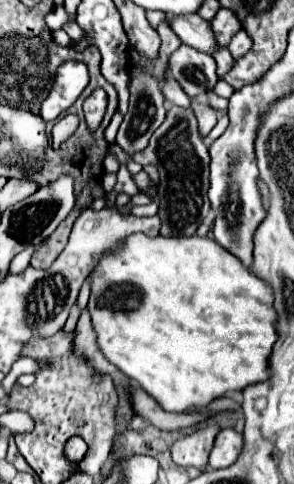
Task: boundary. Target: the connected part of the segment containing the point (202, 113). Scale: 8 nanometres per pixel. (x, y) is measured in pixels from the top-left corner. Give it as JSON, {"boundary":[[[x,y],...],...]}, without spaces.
{"boundary":[[[192,99],[192,109],[194,109],[194,114],[198,121],[199,131],[202,131],[204,137],[206,137],[216,125],[216,121],[218,121],[218,113],[216,113],[214,107],[204,105],[204,103],[198,103],[194,99]]]}

